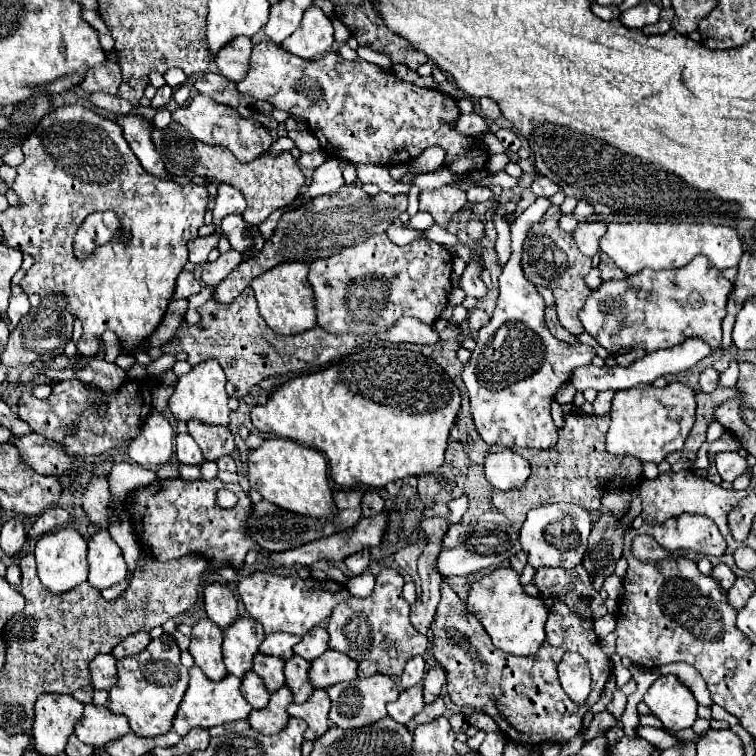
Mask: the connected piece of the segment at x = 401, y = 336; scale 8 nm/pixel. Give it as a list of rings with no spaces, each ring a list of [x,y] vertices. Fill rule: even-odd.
[[[400,318],[396,326],[392,326],[388,332],[378,334],[380,340],[390,340],[394,344],[410,342],[410,344],[436,344],[438,332],[432,324],[424,324],[416,318]]]

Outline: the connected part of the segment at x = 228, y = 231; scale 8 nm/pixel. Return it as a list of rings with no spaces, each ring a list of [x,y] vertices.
[[[238,214],[226,216],[222,220],[220,228],[222,228],[222,234],[228,238],[228,242],[232,244],[234,250],[246,252],[246,250],[254,248],[254,240],[252,240],[250,232],[246,230],[246,222],[242,220],[242,216],[238,216]]]

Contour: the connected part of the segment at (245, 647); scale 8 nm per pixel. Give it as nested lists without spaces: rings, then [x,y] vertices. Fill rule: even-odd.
[[[236,618],[228,630],[224,630],[224,664],[228,674],[242,678],[250,666],[252,658],[258,652],[258,646],[264,640],[264,630],[252,618]]]

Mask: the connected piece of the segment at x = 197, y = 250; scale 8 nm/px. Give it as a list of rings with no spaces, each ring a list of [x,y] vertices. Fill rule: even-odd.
[[[212,234],[212,236],[206,236],[206,238],[196,238],[196,240],[192,240],[188,246],[190,246],[190,262],[192,264],[196,264],[196,266],[200,266],[200,264],[204,264],[206,260],[208,260],[208,254],[210,254],[210,250],[212,248],[216,248],[218,246],[218,238],[220,238],[222,234]]]

